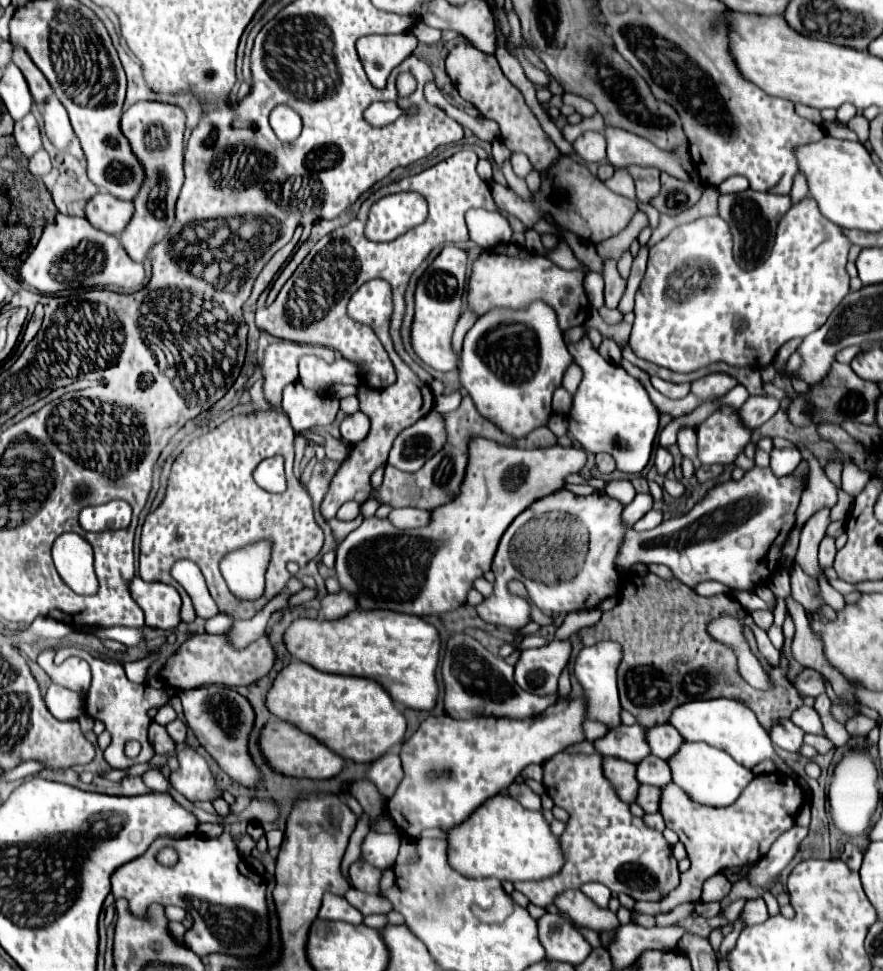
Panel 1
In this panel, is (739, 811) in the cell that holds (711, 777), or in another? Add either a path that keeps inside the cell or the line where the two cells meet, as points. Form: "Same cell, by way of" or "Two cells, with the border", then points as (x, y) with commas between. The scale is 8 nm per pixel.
Two cells, with the border (693, 798), (697, 803), (710, 805), (711, 807), (728, 807), (737, 801), (741, 793), (744, 793), (747, 785), (751, 782)

